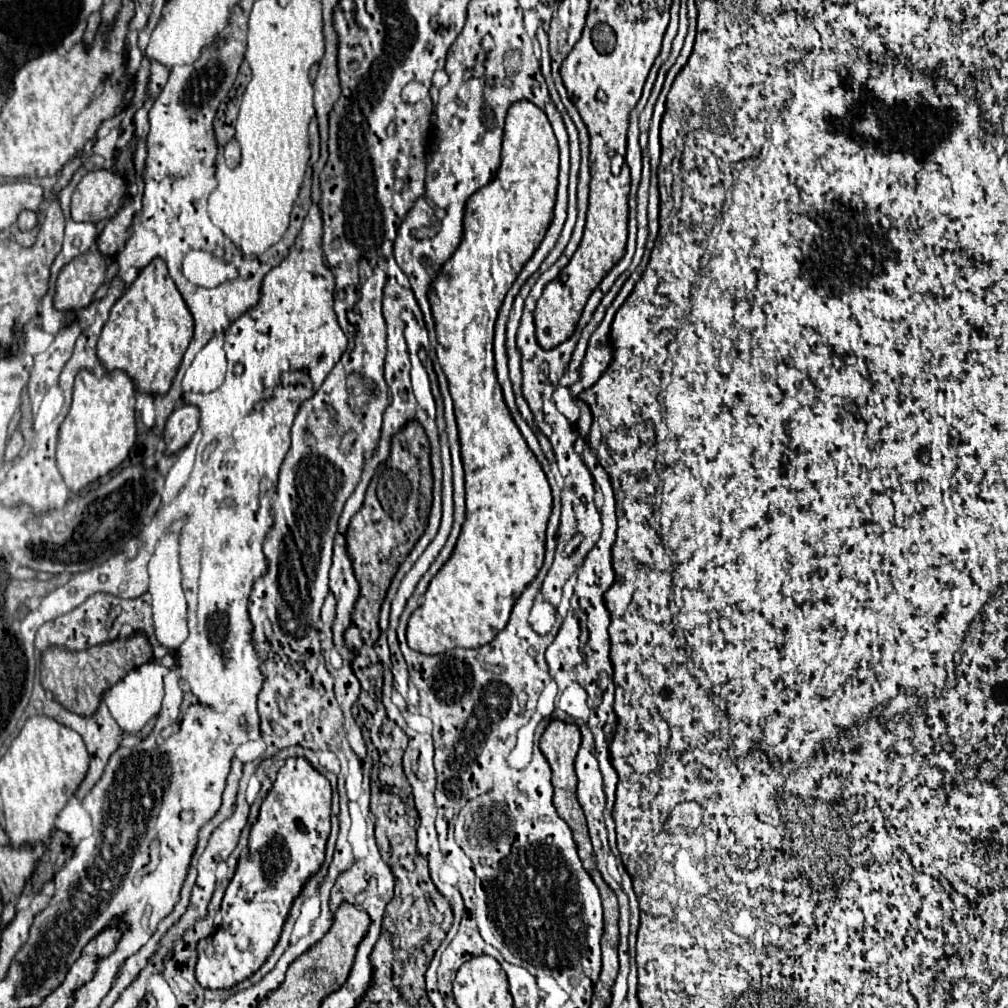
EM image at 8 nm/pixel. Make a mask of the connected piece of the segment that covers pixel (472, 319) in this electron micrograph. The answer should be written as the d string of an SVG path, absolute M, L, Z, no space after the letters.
M514 102L506 114L500 168L494 180L490 180L484 188L476 190L468 198L464 208L464 232L460 246L442 264L428 292L438 338L436 356L454 400L454 416L458 424L460 452L466 472L466 520L462 524L462 532L452 556L430 580L430 586L424 592L424 602L408 618L408 646L422 654L442 654L456 646L478 648L494 640L494 636L506 626L514 600L518 600L526 584L534 580L538 568L544 562L544 532L552 508L550 484L504 402L502 388L496 380L494 370L492 338L498 308L502 306L506 292L510 290L518 272L536 252L550 226L556 186L558 144L552 126L546 114L532 102Z

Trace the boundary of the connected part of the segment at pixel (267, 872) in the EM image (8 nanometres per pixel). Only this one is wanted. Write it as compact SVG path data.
M288 758L280 768L278 778L274 780L270 792L262 800L260 814L252 824L248 838L248 856L238 860L234 878L230 880L224 898L222 898L222 924L220 930L202 938L198 942L198 960L196 960L196 980L204 988L232 988L234 984L246 980L254 974L270 956L272 948L278 942L284 920L288 918L294 898L300 894L304 882L318 872L324 862L326 838L330 834L330 800L332 788L330 782L312 768L306 758Z

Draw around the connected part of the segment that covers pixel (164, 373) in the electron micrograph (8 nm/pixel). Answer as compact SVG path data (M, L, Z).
M154 258L110 308L110 318L98 338L98 358L108 372L110 368L126 372L134 380L138 392L166 394L192 334L194 318L168 276L166 262Z

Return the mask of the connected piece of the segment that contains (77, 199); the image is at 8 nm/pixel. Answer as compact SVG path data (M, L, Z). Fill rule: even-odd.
M110 170L88 172L72 194L72 220L96 222L114 216L124 196L124 180Z

